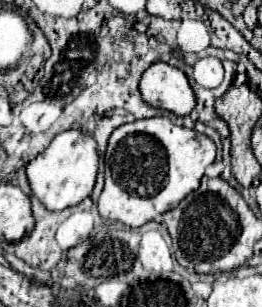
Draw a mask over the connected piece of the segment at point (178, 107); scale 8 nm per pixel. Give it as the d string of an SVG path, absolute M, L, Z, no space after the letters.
M156 62L142 74L140 94L150 106L178 116L190 114L196 106L196 96L186 74L166 62Z

